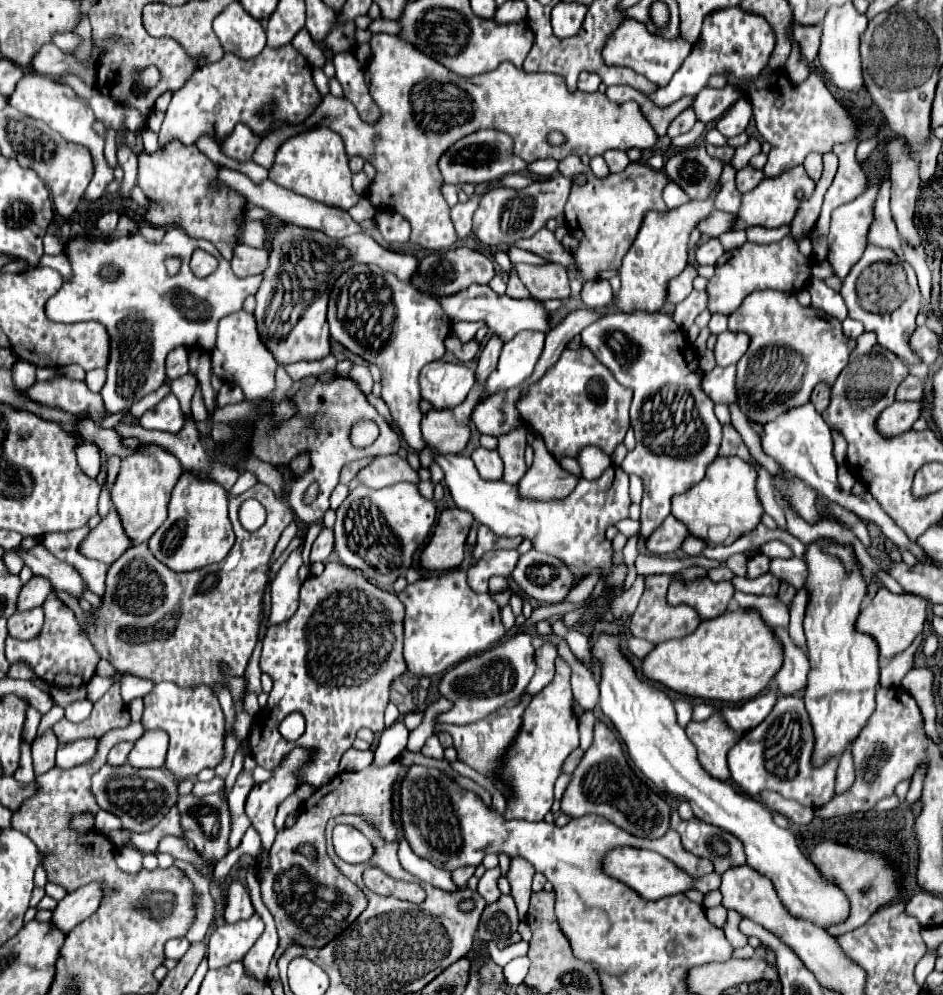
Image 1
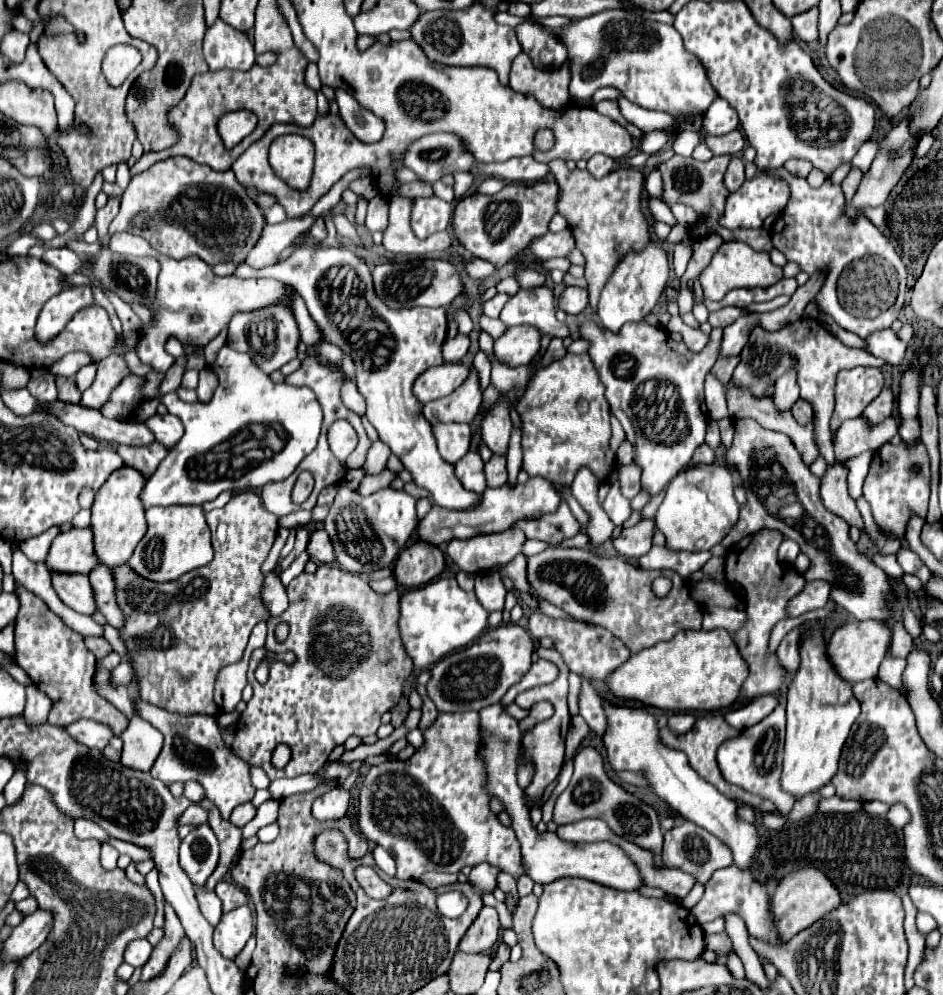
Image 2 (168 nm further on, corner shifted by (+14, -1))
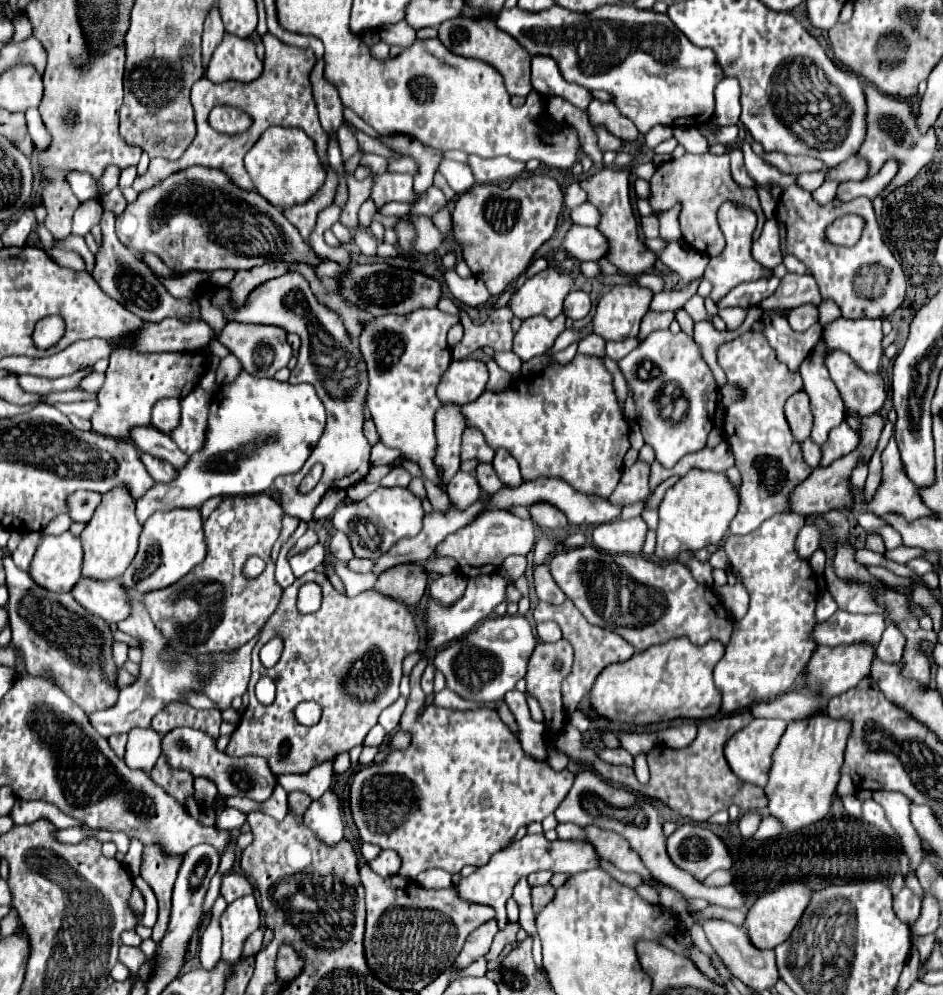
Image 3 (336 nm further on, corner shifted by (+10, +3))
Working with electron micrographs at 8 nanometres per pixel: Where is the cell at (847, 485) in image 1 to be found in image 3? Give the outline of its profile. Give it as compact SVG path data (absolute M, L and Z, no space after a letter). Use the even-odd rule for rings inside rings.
M804 440L804 442L802 442L802 450L804 450L804 460L808 462L808 466L810 466L810 468L820 466L822 452L820 452L820 448L818 448L812 440Z

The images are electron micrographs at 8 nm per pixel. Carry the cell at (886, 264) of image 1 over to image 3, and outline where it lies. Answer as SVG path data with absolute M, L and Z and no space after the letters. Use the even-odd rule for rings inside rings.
M750 140L742 144L744 152L744 164L752 180L756 180L760 186L778 186L782 188L782 194L778 198L776 208L776 220L780 224L780 248L784 256L796 256L808 272L816 278L816 284L820 288L820 294L824 300L832 298L844 318L856 320L856 318L888 318L894 310L900 308L906 296L908 288L908 276L904 274L902 264L894 258L890 244L886 242L884 228L880 218L874 212L874 206L868 198L856 198L850 202L842 202L840 198L834 198L828 204L818 204L812 194L798 186L796 174L784 174L776 166L768 164L762 156L754 154L750 148ZM846 214L860 214L866 218L866 230L860 238L860 242L852 248L838 246L828 242L826 228Z

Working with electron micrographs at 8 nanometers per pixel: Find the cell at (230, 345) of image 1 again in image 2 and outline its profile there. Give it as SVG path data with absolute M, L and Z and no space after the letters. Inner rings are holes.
M222 346L216 362L210 368L218 376L218 388L210 402L186 403L178 398L175 391L162 397L161 401L168 412L184 422L186 432L152 474L152 478L144 484L140 500L146 510L152 506L202 506L226 490L244 492L258 490L268 482L282 482L296 470L302 458L306 458L316 448L322 428L322 408L316 402L312 390L306 386L288 386L286 382L274 384L264 372L260 372L260 368L256 368L248 354L236 352L228 346ZM260 428L270 428L268 442Z

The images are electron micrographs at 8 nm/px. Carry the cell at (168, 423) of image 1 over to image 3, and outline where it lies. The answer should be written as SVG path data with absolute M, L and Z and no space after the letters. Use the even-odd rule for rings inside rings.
M196 386L180 400L180 424L168 434L184 454L194 454L204 442L204 422L208 418L208 402L212 394Z

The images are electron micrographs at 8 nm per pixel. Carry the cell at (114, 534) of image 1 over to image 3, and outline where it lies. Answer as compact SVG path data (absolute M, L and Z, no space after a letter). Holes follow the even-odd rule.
M72 532L44 536L32 560L30 576L54 592L70 592L82 578L82 540Z

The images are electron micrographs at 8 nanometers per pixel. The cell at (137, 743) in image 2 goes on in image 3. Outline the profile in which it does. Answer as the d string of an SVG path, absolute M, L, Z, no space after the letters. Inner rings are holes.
M132 728L126 744L126 764L138 770L152 770L160 758L160 734L154 728Z

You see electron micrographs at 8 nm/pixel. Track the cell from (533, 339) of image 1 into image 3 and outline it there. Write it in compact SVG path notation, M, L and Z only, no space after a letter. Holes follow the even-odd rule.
M564 314L554 320L548 320L546 316L526 318L520 330L514 334L514 352L520 356L520 360L530 360L534 356L546 354L558 334L566 330L564 320Z

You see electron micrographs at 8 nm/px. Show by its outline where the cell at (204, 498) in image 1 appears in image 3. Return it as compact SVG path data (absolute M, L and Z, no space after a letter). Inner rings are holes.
M176 508L168 512L156 512L144 522L138 554L128 566L128 570L122 574L122 584L132 586L136 594L166 588L186 576L194 566L198 566L206 558L206 552L208 548L198 508Z

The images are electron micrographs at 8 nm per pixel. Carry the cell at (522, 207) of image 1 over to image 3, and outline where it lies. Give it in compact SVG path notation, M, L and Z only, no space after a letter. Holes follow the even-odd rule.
M520 176L508 190L496 184L476 184L456 200L452 212L452 236L464 250L462 256L472 274L480 278L492 296L502 294L528 268L534 252L554 234L563 207L574 208L587 201L578 182L564 191L550 176Z

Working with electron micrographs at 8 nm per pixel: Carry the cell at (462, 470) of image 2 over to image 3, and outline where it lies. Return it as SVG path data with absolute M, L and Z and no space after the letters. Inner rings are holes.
M464 470L456 472L456 476L448 482L446 492L450 496L450 502L460 508L470 506L472 502L476 502L482 496L482 488L480 488L474 472L464 472Z

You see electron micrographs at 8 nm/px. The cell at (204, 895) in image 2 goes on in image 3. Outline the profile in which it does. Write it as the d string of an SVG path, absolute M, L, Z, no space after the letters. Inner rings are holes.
M218 896L218 900L212 906L210 912L210 922L204 928L200 936L200 950L198 950L198 960L204 968L212 968L214 962L220 958L220 944L222 944L222 934L220 934L220 916L226 910L224 898Z

